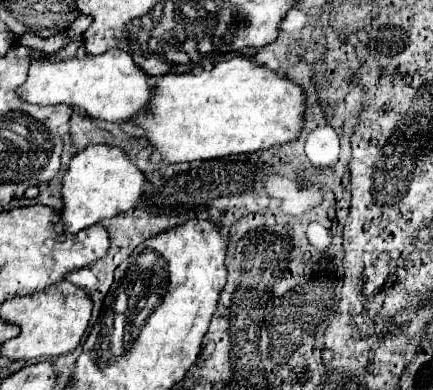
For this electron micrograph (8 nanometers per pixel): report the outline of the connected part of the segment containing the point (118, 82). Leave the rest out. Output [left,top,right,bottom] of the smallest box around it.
[17,48,151,122]

